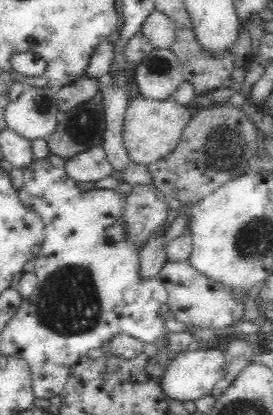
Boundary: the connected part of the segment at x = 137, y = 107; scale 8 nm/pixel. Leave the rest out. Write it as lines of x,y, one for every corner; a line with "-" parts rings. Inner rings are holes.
142,95
134,97
128,105
124,119
124,148
132,163
147,165
171,153
180,139
184,127
191,122
195,106
178,104
172,97
166,100
154,100

